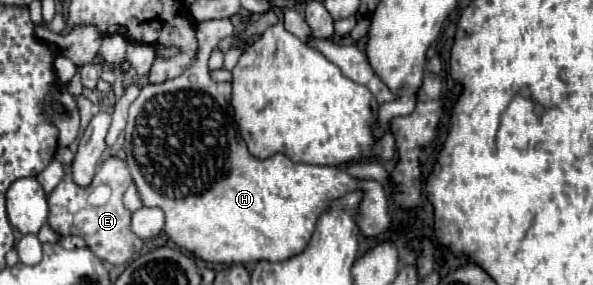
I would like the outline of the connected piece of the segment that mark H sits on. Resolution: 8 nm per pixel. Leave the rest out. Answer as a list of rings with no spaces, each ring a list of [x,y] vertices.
[[[216,18],[206,22],[196,22],[198,52],[192,64],[176,78],[160,84],[144,84],[138,98],[130,106],[128,126],[126,126],[126,164],[130,174],[144,198],[144,206],[160,206],[166,214],[166,234],[168,238],[206,262],[214,264],[246,264],[246,262],[280,262],[294,254],[300,254],[316,228],[318,218],[330,208],[330,204],[350,192],[362,192],[362,202],[356,214],[356,226],[362,236],[376,238],[382,232],[406,234],[414,218],[408,218],[402,226],[394,226],[388,212],[386,190],[376,180],[362,180],[350,176],[340,166],[312,166],[294,164],[284,154],[274,154],[272,158],[254,158],[244,140],[240,138],[234,124],[234,110],[230,106],[232,84],[214,82],[208,72],[208,58],[216,42],[230,36],[234,26],[228,18]]]

